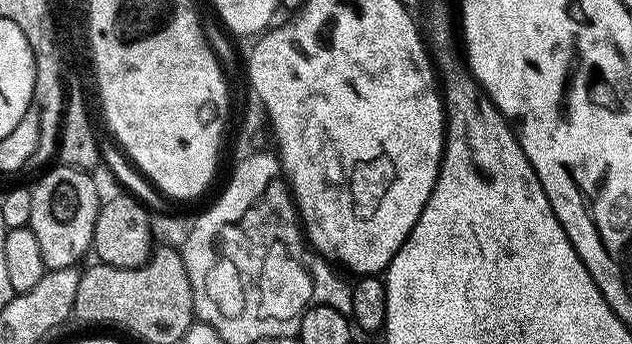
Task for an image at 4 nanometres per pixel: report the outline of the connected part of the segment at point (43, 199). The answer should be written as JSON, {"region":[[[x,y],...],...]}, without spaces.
{"region":[[[55,162],[39,181],[31,184],[29,214],[25,223],[33,238],[35,258],[40,265],[65,262],[89,237],[97,216],[95,184],[91,175],[88,169]]]}

